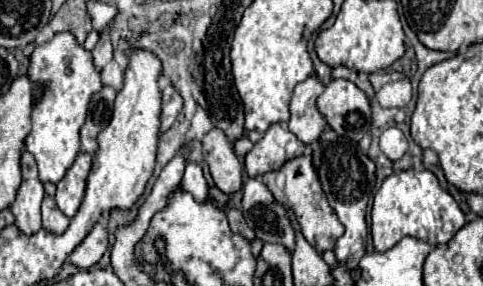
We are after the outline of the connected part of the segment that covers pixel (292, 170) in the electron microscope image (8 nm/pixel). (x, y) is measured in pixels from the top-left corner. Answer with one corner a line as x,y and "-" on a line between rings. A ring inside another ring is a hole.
302,155
302,157
288,161
278,171
270,171
270,173
262,175
262,181
272,191
274,199
278,199
278,203
282,203
284,207
288,207
294,213
294,217
298,219
300,231
310,245
314,245
320,253
326,249
334,249
334,243
342,235
344,227
338,221
338,217
334,215
334,209
326,201
326,195
322,191
322,185
318,181
318,175
316,175
316,169
314,169
310,157

